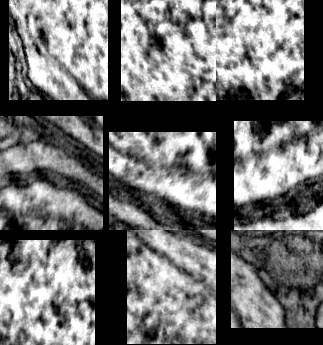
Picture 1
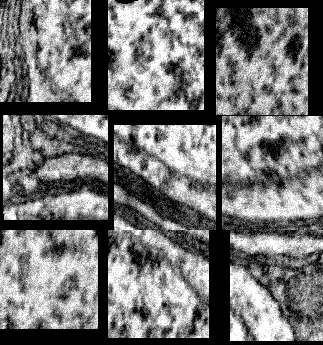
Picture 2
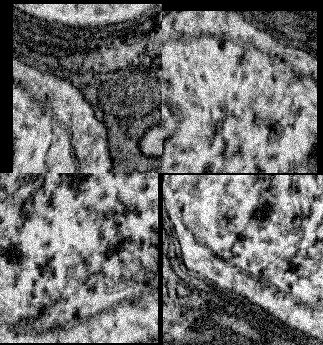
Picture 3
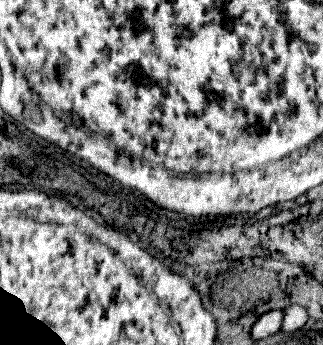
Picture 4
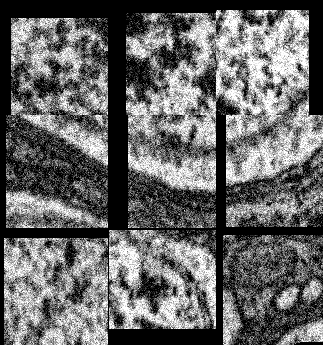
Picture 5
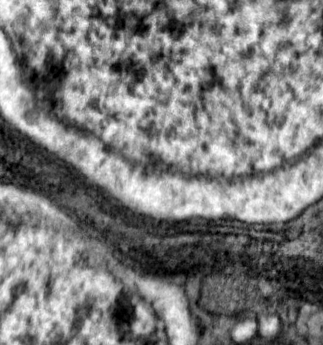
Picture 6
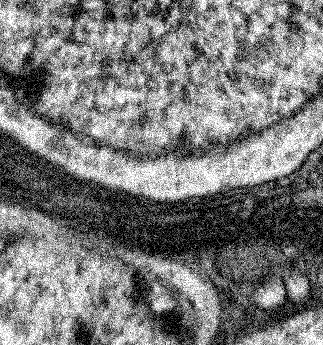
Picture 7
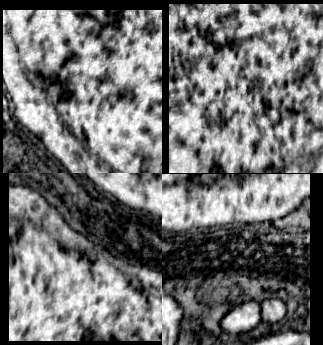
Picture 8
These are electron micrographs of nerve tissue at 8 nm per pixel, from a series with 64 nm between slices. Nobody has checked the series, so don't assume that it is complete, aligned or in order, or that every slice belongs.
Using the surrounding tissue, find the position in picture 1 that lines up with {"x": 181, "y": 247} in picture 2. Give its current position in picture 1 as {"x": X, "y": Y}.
{"x": 167, "y": 235}

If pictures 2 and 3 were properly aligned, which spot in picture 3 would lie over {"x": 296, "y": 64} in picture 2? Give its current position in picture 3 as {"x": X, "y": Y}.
{"x": 127, "y": 189}

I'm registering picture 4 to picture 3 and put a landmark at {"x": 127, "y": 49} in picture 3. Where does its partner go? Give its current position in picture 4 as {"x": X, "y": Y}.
{"x": 246, "y": 237}

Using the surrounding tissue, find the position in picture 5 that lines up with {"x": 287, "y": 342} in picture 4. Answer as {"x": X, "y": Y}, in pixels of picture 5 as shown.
{"x": 313, "y": 317}

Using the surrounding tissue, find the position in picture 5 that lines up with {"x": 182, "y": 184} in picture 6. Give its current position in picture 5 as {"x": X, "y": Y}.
{"x": 205, "y": 161}

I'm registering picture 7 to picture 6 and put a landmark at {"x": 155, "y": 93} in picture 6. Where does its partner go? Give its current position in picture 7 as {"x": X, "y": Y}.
{"x": 146, "y": 81}

